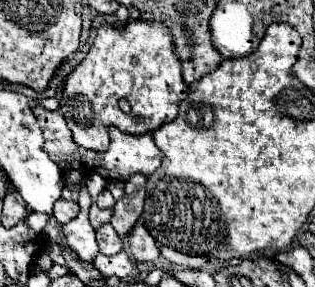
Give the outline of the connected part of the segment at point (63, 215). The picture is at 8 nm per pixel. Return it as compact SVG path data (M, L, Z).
M59 198L59 200L55 202L53 214L55 214L55 218L57 218L61 224L65 224L65 222L69 222L71 218L77 216L77 204L75 204L75 202L69 202L69 200L65 200L65 198Z

